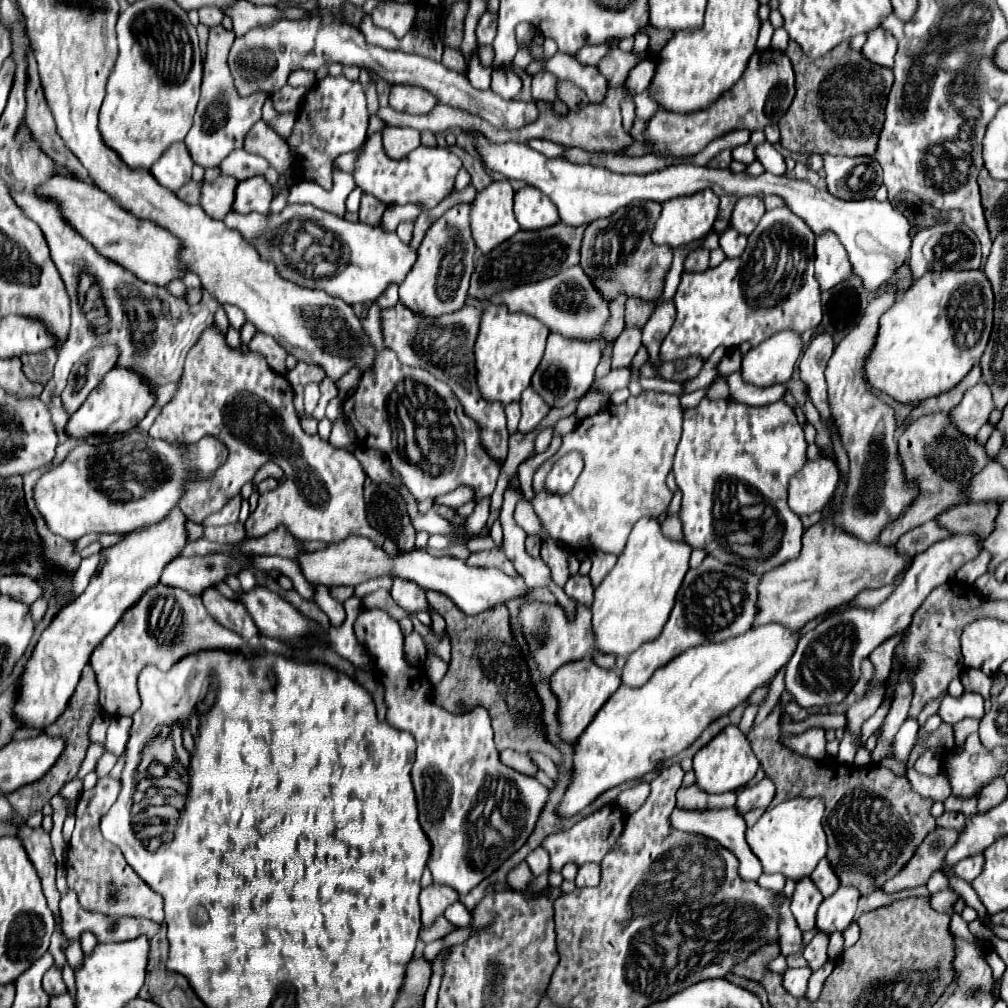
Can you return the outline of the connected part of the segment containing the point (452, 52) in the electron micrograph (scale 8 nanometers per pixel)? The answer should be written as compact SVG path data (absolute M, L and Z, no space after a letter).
M445 48L441 62L443 62L443 66L449 66L455 72L465 72L465 68L467 68L467 60L463 58L463 52L457 48Z

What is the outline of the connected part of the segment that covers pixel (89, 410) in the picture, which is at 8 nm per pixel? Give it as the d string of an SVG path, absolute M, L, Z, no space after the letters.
M115 368L89 394L87 402L83 402L83 406L75 414L71 414L65 432L69 438L115 436L115 434L129 432L131 428L135 428L139 424L139 420L147 414L147 410L153 406L153 402L155 402L155 392L143 378L139 378L129 368Z

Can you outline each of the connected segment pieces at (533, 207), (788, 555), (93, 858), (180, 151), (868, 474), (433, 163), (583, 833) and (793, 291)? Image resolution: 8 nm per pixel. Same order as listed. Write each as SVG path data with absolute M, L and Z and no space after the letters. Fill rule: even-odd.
M533 186L515 192L515 218L523 230L539 230L559 220L557 206Z
M703 398L699 406L687 408L683 412L683 436L677 446L673 474L675 482L683 492L681 502L681 524L685 540L693 548L701 548L707 554L719 558L725 564L735 564L739 568L751 570L763 576L767 570L789 562L799 556L803 524L797 514L791 514L787 506L787 484L793 474L797 474L807 462L807 442L803 438L803 428L797 424L793 408L779 400L769 406L747 406L729 400L709 400ZM725 480L741 480L749 488L755 488L763 500L777 510L777 526L769 542L759 544L759 554L751 558L741 558L719 546L713 530L713 502L715 488Z
M109 776L99 778L95 788L83 790L77 800L77 824L69 840L67 852L67 884L77 892L79 904L89 912L101 912L107 916L139 916L155 922L163 922L163 898L155 894L137 874L127 866L121 850L111 846L99 832L99 818L117 800L121 782Z
M177 142L159 158L159 162L155 162L155 166L151 166L151 174L161 186L177 192L191 178L191 168L193 162L185 142Z
M889 284L869 302L867 314L863 314L859 326L855 326L855 330L851 330L851 334L847 334L847 338L843 338L843 342L835 346L835 352L825 370L829 404L833 412L831 418L851 460L849 484L835 524L869 544L877 540L879 532L885 528L887 522L899 518L903 508L911 504L917 494L915 486L903 484L903 468L895 442L897 420L893 416L893 408L879 398L875 388L867 382L863 370L867 354L873 350L875 334L879 332L879 318L895 302L895 298L897 286Z
M373 132L365 144L359 150L353 150L351 154L343 154L337 158L337 166L351 174L363 192L373 194L385 204L411 204L421 202L425 208L433 208L439 204L449 190L453 188L455 176L461 168L459 156L455 156L447 146L419 146L409 156L401 160L393 160L385 154L381 132Z
M613 802L613 804L603 806L601 810L585 816L573 828L547 836L543 846L551 854L551 872L561 872L561 868L567 862L575 862L577 866L583 866L587 862L601 864L601 858L613 850L615 842L619 840L619 834L623 834L623 826L625 826L625 814L623 814L623 810L619 810L619 804Z
M781 206L765 212L741 258L723 260L705 272L683 272L675 294L677 318L661 342L661 360L669 362L693 354L709 358L717 346L735 348L745 340L759 346L781 330L795 330L797 334L815 330L823 310L821 290L813 276L813 242L815 234L803 218ZM769 240L779 240L779 256L771 252L767 262Z

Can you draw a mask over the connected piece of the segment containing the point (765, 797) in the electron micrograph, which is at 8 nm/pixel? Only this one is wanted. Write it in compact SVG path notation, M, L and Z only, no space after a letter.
M765 776L761 782L753 784L753 786L747 786L743 790L737 792L737 810L739 812L749 812L751 808L767 808L775 798L775 784L769 782L769 778Z

